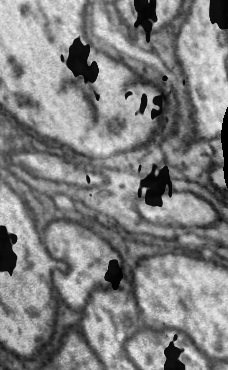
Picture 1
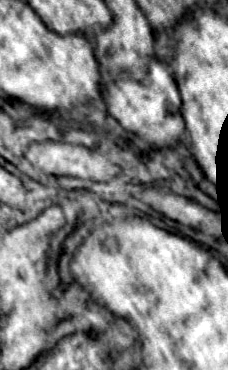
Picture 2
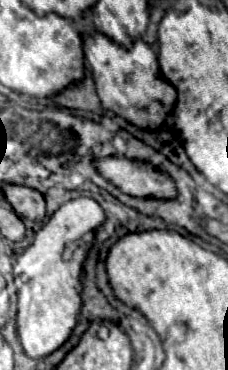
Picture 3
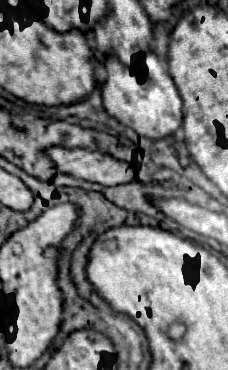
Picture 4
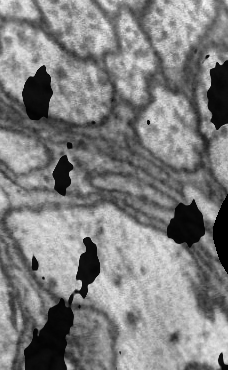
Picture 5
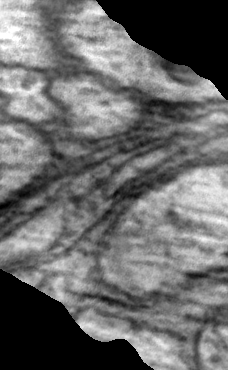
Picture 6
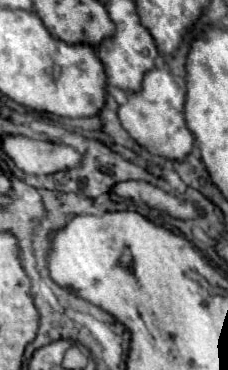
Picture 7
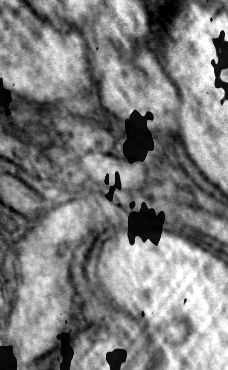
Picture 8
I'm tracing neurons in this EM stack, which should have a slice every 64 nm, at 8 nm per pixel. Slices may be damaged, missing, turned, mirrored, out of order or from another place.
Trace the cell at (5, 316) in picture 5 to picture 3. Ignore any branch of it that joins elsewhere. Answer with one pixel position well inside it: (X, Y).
(49, 291)

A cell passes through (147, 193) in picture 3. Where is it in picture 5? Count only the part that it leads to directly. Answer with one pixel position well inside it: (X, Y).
(21, 153)

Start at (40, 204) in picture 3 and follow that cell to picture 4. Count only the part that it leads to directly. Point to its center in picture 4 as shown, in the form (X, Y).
(7, 189)

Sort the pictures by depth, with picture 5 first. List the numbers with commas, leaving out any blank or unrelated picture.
5, 6, 7, 1, 2, 4, 8, 3

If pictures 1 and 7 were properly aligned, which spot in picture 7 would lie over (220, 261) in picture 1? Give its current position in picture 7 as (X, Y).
(13, 103)

